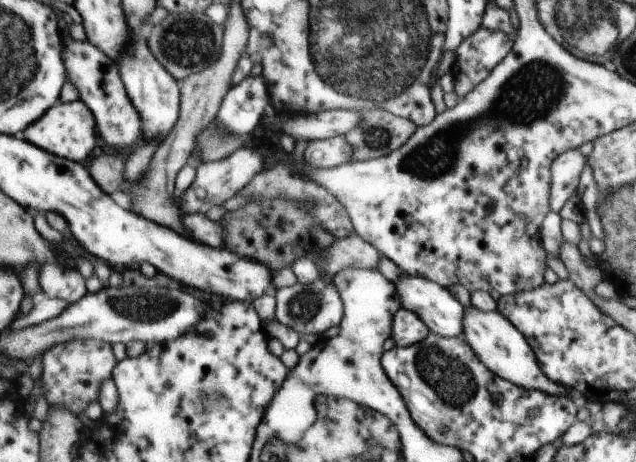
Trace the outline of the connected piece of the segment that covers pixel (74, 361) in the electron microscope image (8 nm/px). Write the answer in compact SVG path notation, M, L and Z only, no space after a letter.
M76 339L55 346L44 353L42 362L41 381L45 389L45 399L56 406L65 406L76 414L80 411L84 413L91 401L99 402L101 382L112 378L119 363L113 353L113 345L96 339Z

